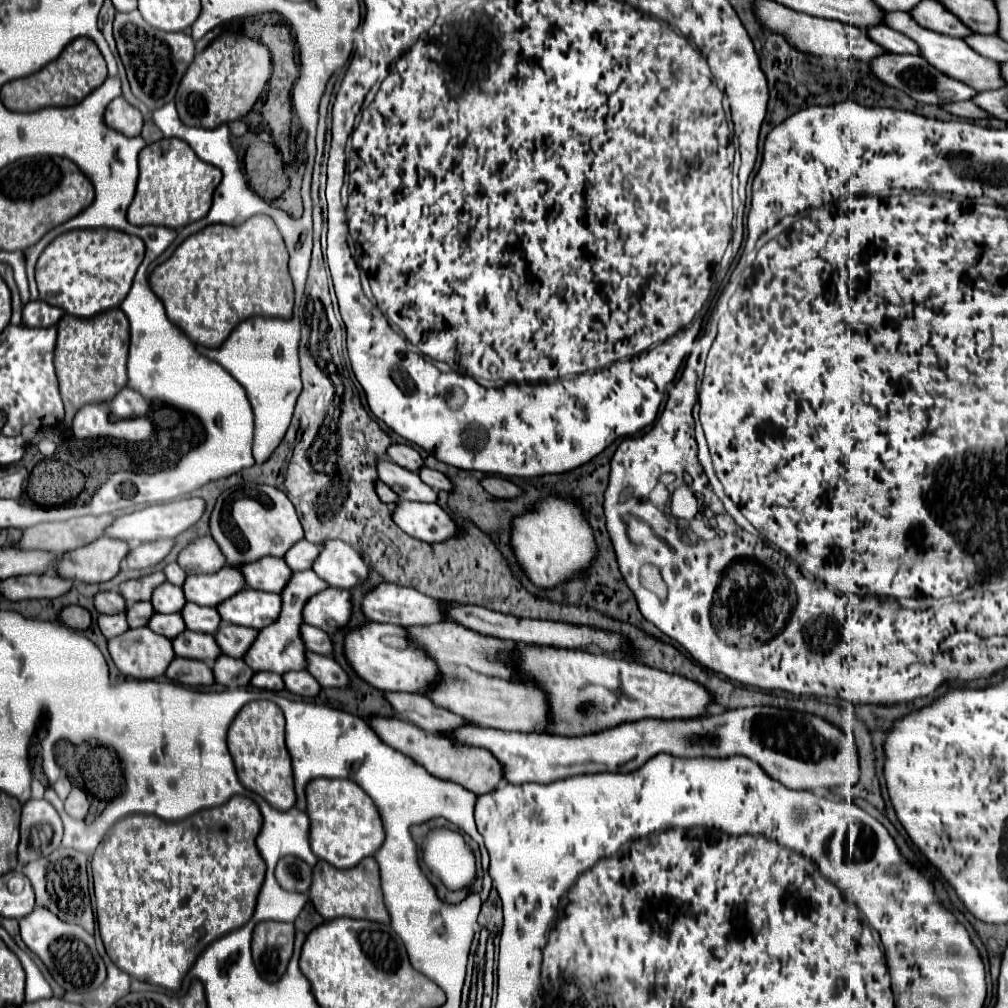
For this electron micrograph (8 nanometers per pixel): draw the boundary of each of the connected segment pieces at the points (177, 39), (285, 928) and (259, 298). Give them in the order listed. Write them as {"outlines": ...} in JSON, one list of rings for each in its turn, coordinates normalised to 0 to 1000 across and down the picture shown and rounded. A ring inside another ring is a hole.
{"outlines":[[[[138,10],[116,14],[112,22],[112,34],[114,34],[116,50],[126,69],[126,77],[128,77],[132,93],[140,101],[144,101],[148,109],[160,107],[162,103],[170,101],[174,97],[176,85],[184,69],[191,62],[191,56],[193,56],[191,38],[182,32],[162,32],[148,26],[138,14]]],[[[257,915],[251,923],[251,954],[265,974],[275,974],[291,946],[293,919],[287,915]]],[[[255,212],[237,224],[225,222],[209,222],[195,232],[188,234],[172,254],[156,264],[148,274],[150,288],[160,296],[164,302],[168,317],[178,323],[193,341],[215,345],[223,339],[229,327],[243,315],[249,313],[275,313],[275,315],[289,315],[291,313],[291,280],[285,268],[285,246],[283,240],[273,224],[273,220],[263,214]]]]}

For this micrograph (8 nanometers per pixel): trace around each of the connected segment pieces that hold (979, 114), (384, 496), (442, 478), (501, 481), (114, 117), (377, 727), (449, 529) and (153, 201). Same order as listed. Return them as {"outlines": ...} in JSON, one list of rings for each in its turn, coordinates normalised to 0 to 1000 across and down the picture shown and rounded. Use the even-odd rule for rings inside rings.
{"outlines":[[[[967,101],[939,103],[938,109],[943,111],[943,113],[947,113],[947,115],[953,115],[953,117],[965,117],[965,119],[971,119],[971,117],[983,117],[983,113],[979,113],[975,107],[967,105]]],[[[374,478],[374,490],[376,490],[376,494],[382,498],[382,500],[394,500],[396,498],[396,492],[384,482],[384,480],[380,480],[380,478]]],[[[418,464],[416,466],[416,472],[418,472],[418,476],[422,478],[422,480],[426,480],[428,484],[432,484],[432,486],[441,486],[441,488],[447,488],[451,482],[449,482],[449,478],[441,472],[441,470],[438,470],[438,468],[434,468],[434,466],[428,466],[428,464]]],[[[497,472],[481,474],[477,480],[487,492],[499,494],[499,496],[507,496],[507,494],[513,494],[513,492],[519,490],[519,486],[515,482],[511,482],[509,478],[505,478],[503,474],[497,474]]],[[[114,97],[104,111],[104,123],[124,135],[138,135],[142,127],[142,115],[124,97]]],[[[368,712],[366,718],[378,730],[380,736],[384,736],[388,742],[394,742],[402,750],[408,750],[426,768],[439,772],[439,774],[453,776],[473,790],[481,786],[489,786],[493,778],[499,774],[499,758],[491,750],[487,750],[487,746],[481,742],[463,740],[439,728],[426,728],[420,722],[406,718],[402,714],[396,714],[396,712]]],[[[398,496],[390,516],[400,528],[420,538],[441,538],[457,528],[455,520],[436,500]]],[[[162,137],[144,145],[138,153],[138,183],[126,208],[126,218],[132,224],[154,222],[182,226],[193,218],[199,218],[207,210],[211,190],[217,181],[219,169],[197,159],[186,141],[178,137]]]]}

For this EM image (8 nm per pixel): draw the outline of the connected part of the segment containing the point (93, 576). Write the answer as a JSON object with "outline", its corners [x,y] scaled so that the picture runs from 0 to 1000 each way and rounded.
{"outline":[[[102,532],[94,540],[66,548],[57,558],[57,567],[63,573],[78,577],[106,577],[118,569],[120,558],[128,550],[128,540],[116,534]]]}

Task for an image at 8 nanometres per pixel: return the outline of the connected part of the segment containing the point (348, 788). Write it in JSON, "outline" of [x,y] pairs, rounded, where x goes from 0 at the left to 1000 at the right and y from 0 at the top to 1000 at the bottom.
{"outline":[[[326,772],[311,774],[305,780],[305,808],[309,812],[309,841],[311,841],[311,845],[316,849],[316,853],[322,853],[332,861],[354,859],[360,851],[370,849],[382,835],[382,821],[380,821],[374,800],[362,788],[362,784],[348,774],[326,774]]]}

